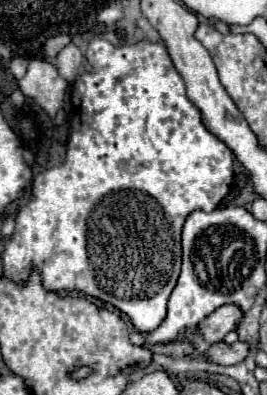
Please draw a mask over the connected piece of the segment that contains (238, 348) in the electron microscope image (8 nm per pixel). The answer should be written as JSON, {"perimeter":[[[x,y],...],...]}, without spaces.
{"perimeter":[[[220,341],[208,349],[208,359],[220,365],[236,365],[244,361],[248,353],[250,353],[250,343],[246,341],[236,341],[234,345],[226,345]]]}

